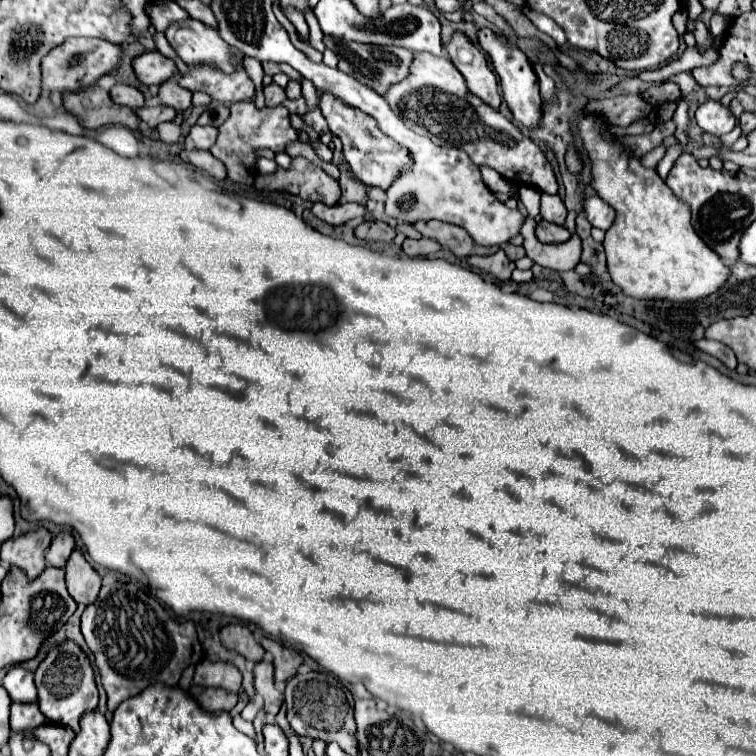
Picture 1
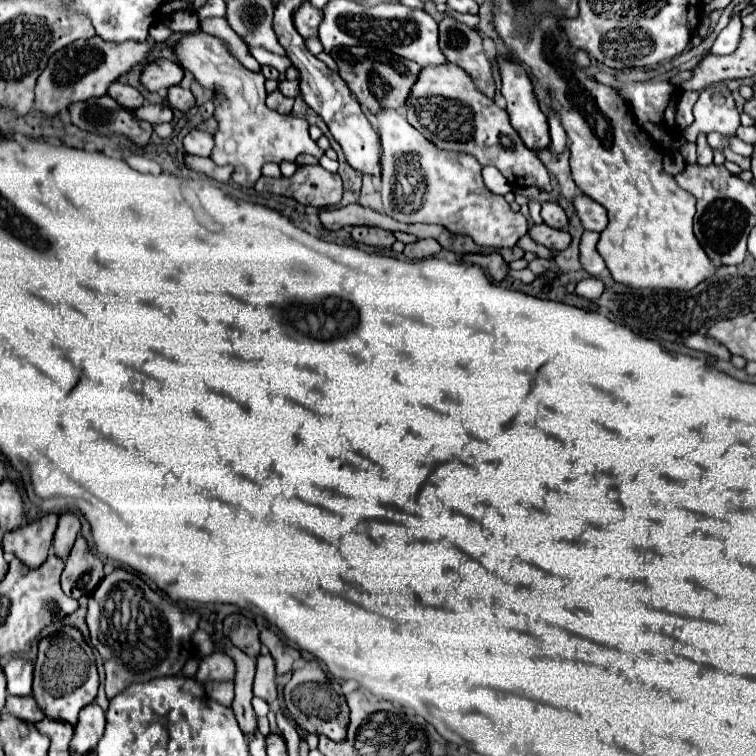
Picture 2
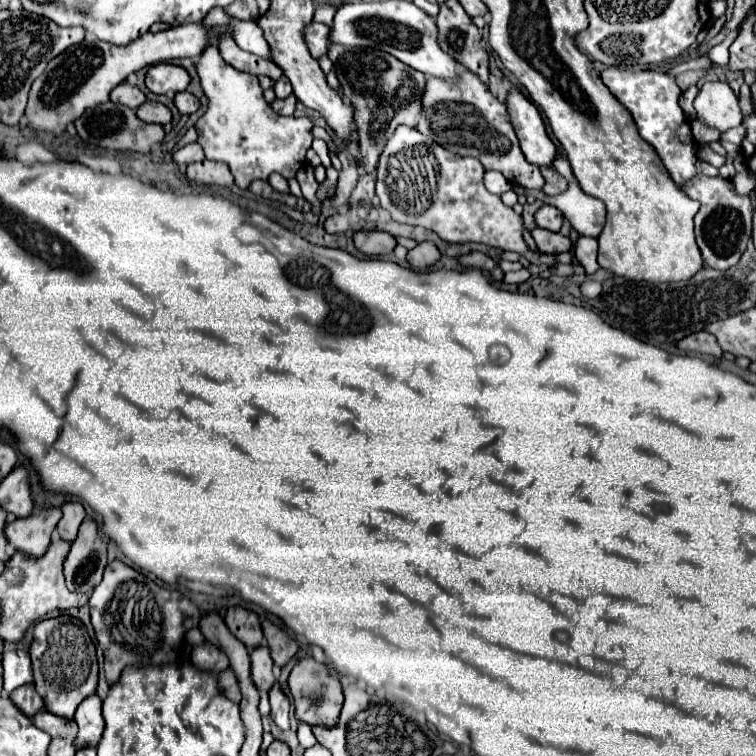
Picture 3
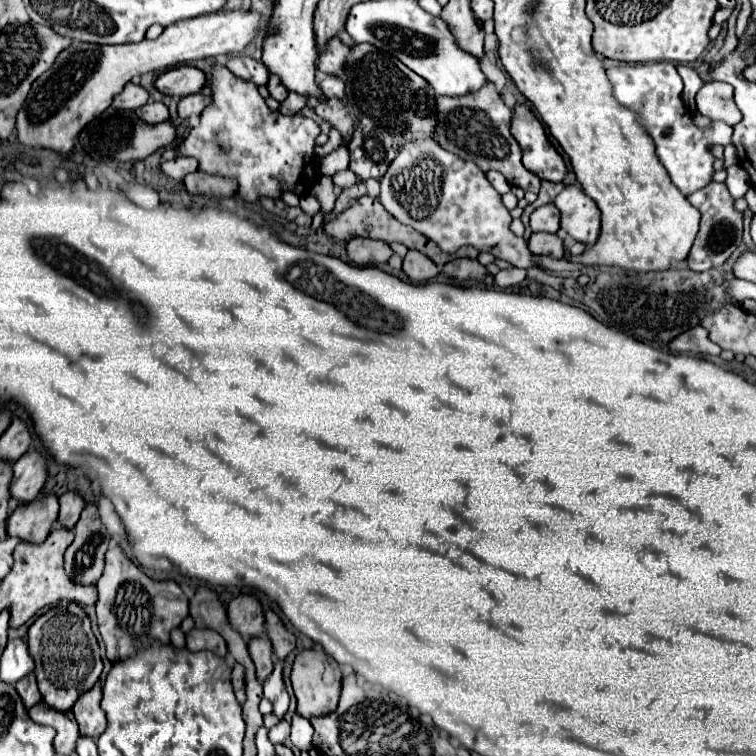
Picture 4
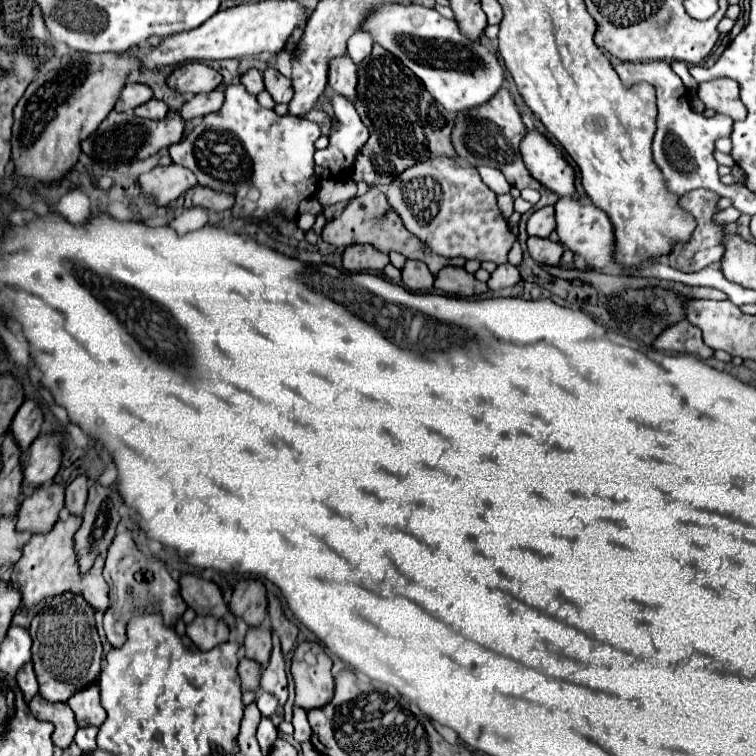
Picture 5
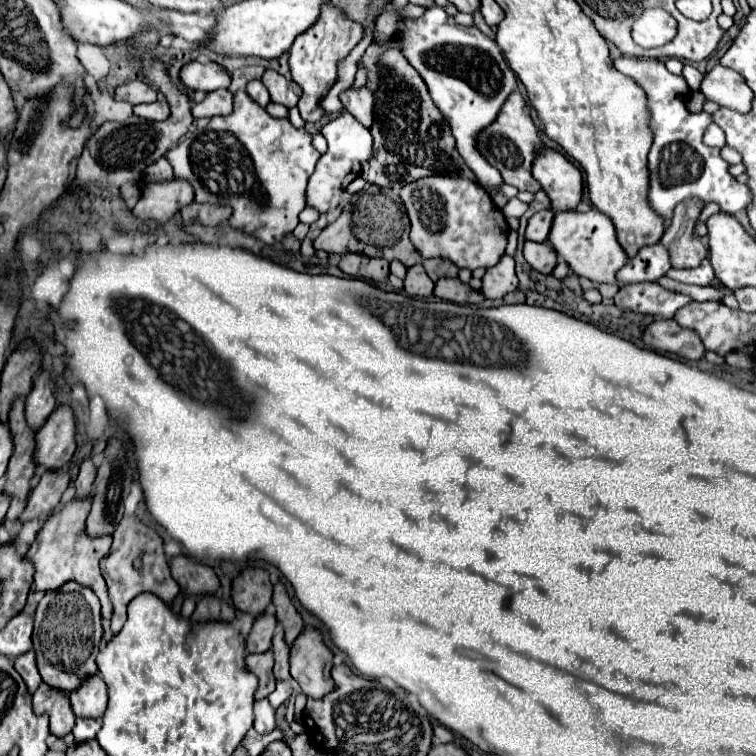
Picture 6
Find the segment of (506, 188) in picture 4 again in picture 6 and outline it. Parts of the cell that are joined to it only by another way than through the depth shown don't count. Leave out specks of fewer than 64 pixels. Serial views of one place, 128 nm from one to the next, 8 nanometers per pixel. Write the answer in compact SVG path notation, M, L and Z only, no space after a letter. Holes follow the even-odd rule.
M440 6L426 8L424 16L420 18L400 18L394 38L400 42L400 52L404 58L426 82L434 104L448 120L456 138L456 148L476 174L476 180L480 180L484 188L500 190L504 184L500 172L484 162L484 156L480 156L476 150L476 132L484 130L492 120L496 120L496 112L500 112L504 98L508 98L516 88L514 72L508 68L496 42L484 36L476 26L466 28L456 24L454 18Z

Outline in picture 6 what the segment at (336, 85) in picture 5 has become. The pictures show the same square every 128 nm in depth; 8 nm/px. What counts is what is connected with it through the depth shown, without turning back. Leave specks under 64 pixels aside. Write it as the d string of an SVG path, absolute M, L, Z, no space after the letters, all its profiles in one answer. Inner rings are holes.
M362 86L362 88L346 88L344 92L340 92L340 100L344 104L344 110L348 112L356 112L356 118L370 128L372 120L374 120L374 112L372 112L372 92Z

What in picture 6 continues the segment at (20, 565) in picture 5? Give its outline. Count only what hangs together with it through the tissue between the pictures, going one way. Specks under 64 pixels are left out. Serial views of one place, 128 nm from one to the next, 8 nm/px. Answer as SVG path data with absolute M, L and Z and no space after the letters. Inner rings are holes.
M72 500L70 504L66 504L64 508L60 508L58 512L54 512L42 526L42 530L38 532L36 540L32 542L32 546L26 552L26 560L34 564L34 590L38 592L50 592L60 588L62 584L74 580L82 586L88 586L94 590L94 594L100 598L102 604L102 618L112 618L112 602L108 596L108 588L106 582L100 574L98 562L100 558L104 558L110 550L112 544L112 536L102 536L102 538L88 538L86 534L86 516L90 512L90 500Z

